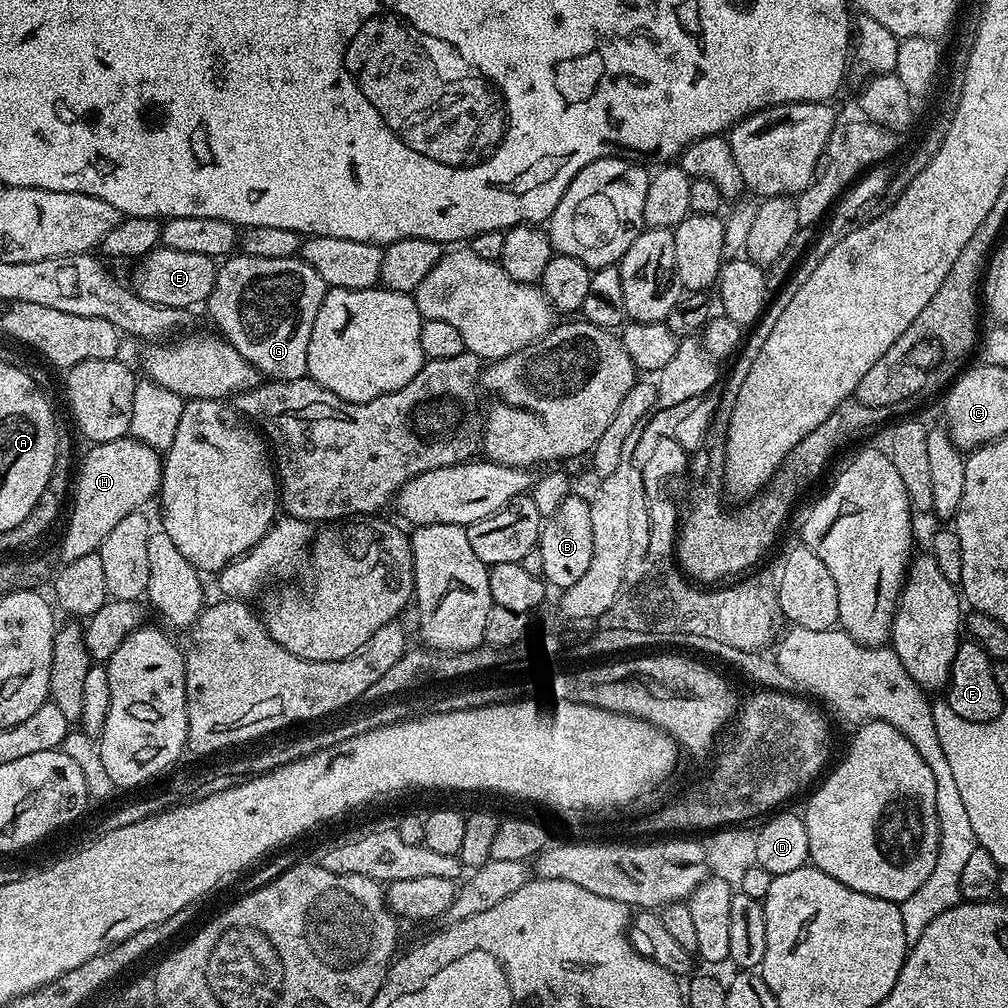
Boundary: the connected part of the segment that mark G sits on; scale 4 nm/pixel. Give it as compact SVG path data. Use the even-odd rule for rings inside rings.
M233 254L217 267L214 288L206 301L208 316L216 323L221 337L228 341L246 362L260 371L261 377L272 380L302 380L308 376L306 354L310 346L310 334L314 330L314 318L324 301L326 285L318 275L318 270L300 259L299 255L290 258L254 258L243 254Z

